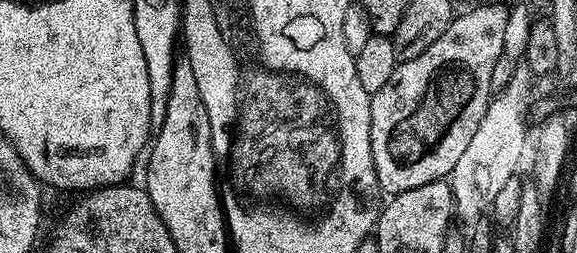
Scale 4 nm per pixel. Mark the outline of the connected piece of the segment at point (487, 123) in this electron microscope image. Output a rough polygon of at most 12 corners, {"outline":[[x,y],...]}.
{"outline":[[516,65],[449,175],[453,210],[482,219],[528,145],[533,75]]}

